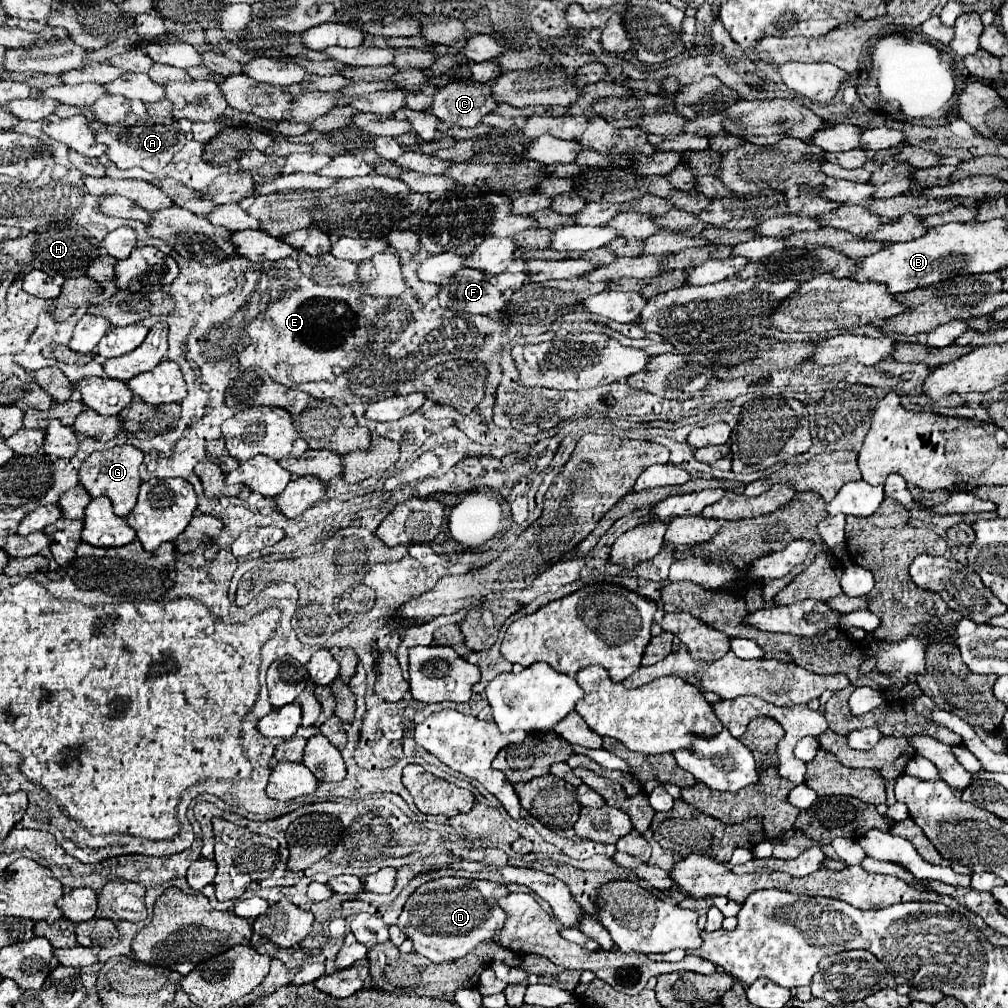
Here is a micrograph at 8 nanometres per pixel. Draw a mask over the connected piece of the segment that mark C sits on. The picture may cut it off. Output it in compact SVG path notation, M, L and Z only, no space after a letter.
M453 81L435 93L431 113L439 121L449 121L457 127L475 127L497 107L499 103L485 83Z

